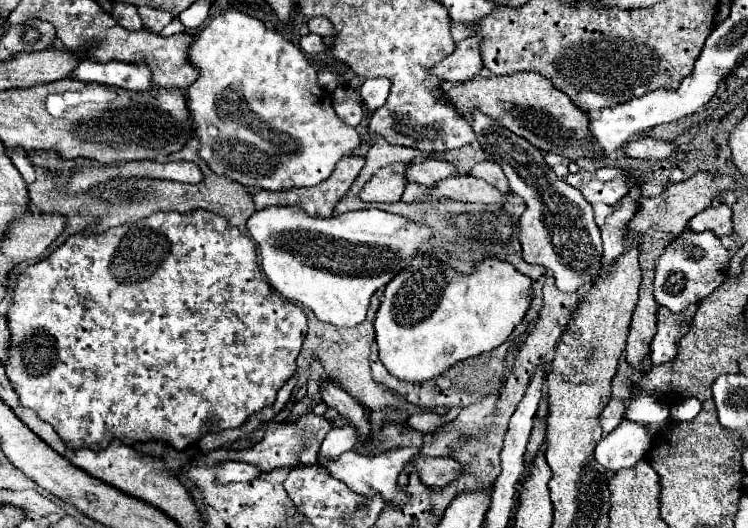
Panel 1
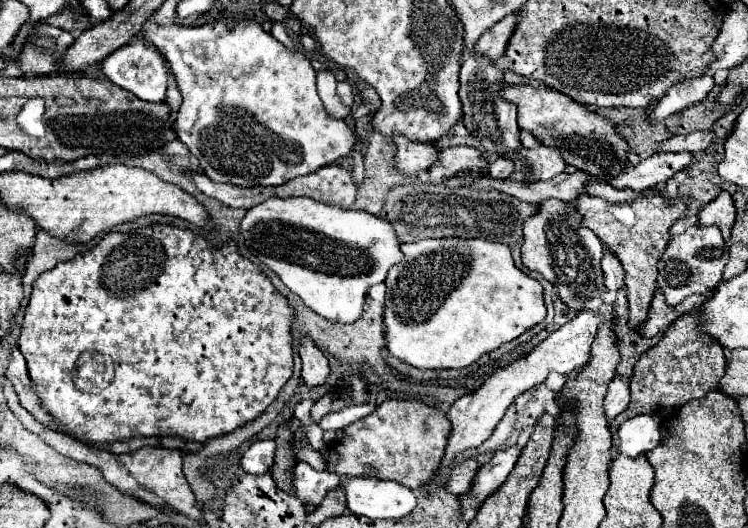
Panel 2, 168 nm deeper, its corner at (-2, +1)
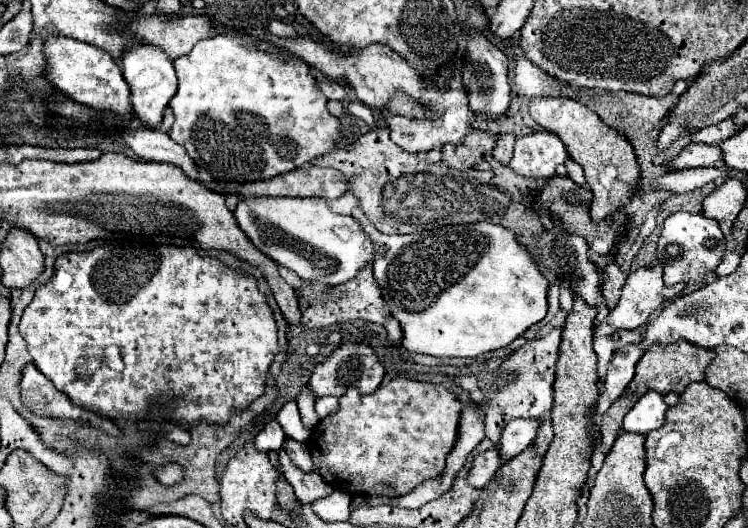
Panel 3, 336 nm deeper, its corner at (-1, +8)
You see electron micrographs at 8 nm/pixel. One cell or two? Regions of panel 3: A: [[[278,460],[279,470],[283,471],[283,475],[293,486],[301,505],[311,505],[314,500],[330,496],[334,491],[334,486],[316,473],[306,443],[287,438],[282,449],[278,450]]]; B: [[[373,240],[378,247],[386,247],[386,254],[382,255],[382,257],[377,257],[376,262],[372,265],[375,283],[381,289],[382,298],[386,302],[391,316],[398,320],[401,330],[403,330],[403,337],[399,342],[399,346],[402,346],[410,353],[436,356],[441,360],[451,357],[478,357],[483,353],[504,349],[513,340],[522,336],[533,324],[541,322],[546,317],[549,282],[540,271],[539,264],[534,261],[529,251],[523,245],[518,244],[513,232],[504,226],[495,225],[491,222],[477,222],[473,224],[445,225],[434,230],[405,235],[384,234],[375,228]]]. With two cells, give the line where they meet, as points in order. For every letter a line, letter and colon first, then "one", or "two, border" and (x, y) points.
A: two, border (281, 449), (286, 451), (288, 457), (300, 469), (305, 472), (315, 472)
B: one

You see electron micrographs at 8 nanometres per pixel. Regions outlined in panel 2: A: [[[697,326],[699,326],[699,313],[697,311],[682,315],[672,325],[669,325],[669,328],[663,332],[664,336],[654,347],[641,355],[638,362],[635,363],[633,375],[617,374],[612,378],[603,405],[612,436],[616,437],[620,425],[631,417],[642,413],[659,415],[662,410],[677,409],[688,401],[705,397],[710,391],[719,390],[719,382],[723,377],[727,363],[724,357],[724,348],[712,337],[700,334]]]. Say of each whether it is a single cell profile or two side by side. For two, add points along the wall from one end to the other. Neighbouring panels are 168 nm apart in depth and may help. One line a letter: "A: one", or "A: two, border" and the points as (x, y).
A: two, border (631, 376), (628, 383), (630, 396), (628, 404), (609, 422)

